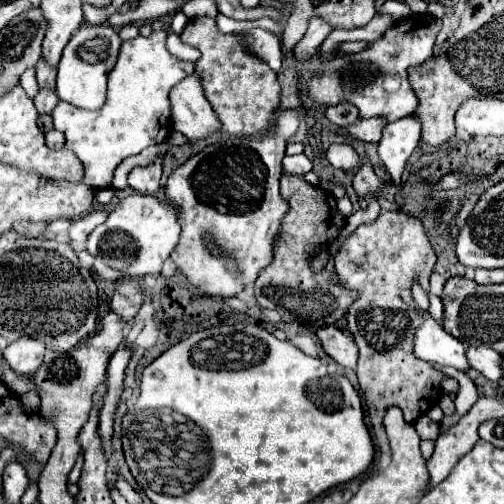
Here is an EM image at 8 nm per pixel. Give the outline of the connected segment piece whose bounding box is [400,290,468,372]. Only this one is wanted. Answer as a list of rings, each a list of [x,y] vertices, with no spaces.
[[[402,290],[400,298],[406,306],[410,306],[420,318],[422,324],[416,328],[414,332],[414,354],[416,358],[424,360],[424,362],[432,362],[432,364],[440,364],[440,366],[452,366],[460,372],[468,370],[466,358],[464,358],[464,344],[450,336],[440,322],[436,322],[428,310],[422,310],[416,300],[412,298],[412,290]]]

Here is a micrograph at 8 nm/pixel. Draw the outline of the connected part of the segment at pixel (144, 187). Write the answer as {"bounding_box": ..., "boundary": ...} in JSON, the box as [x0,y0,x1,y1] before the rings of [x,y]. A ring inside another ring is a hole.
{"bounding_box":[128,158,162,194],"boundary":[[[156,158],[148,166],[132,168],[128,184],[140,194],[154,194],[160,188],[160,178],[162,178],[162,158]]]}

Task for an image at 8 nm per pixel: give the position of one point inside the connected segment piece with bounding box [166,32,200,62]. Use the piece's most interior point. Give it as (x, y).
(174, 44)

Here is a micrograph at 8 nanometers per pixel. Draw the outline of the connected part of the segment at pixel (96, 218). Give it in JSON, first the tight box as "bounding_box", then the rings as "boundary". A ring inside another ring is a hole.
{"bounding_box":[68,208,108,242],"boundary":[[[100,208],[100,210],[90,210],[88,214],[72,220],[72,226],[70,226],[70,232],[68,232],[70,240],[72,242],[84,242],[90,236],[90,232],[96,226],[100,226],[106,218],[108,218],[108,210]]]}

